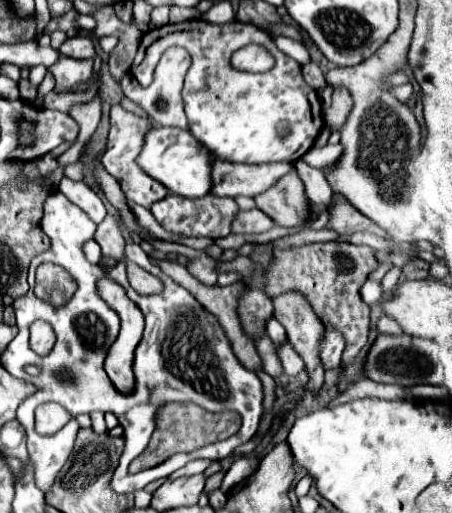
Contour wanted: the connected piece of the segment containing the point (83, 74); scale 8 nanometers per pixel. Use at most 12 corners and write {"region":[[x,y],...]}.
{"region":[[60,53],[48,68],[56,91],[64,93],[78,81],[90,79],[93,60]]}

